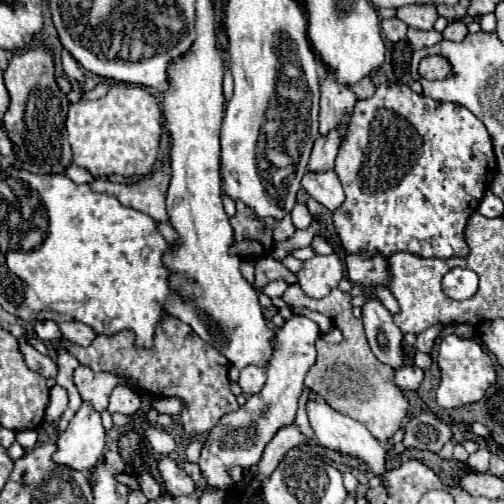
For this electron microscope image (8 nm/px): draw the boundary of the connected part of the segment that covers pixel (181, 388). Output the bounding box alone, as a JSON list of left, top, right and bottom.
[70,317,238,437]

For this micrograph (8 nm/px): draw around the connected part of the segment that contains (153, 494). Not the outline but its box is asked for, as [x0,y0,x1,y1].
[138,471,162,499]

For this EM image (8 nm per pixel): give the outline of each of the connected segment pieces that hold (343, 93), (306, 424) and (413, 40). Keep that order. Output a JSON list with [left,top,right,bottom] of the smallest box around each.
[[320,73,356,133],[295,387,315,445],[408,29,442,49]]

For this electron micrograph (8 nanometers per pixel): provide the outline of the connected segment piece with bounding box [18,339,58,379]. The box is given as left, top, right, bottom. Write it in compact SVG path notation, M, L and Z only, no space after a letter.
M18 339L18 341L20 341L20 349L22 349L22 353L24 353L24 361L26 361L28 369L44 375L46 379L48 379L48 377L50 377L50 379L56 379L56 373L58 373L56 363L54 363L48 355L42 355L42 353L38 353L34 347L30 347L24 339Z

